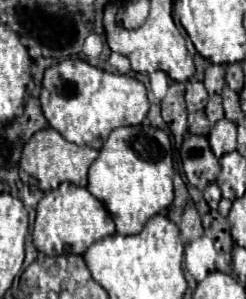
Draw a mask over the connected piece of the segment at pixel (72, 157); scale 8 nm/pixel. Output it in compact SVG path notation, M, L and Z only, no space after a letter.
M48 127L48 129L42 129L42 131L34 133L32 139L24 145L22 159L20 159L20 171L24 171L26 177L32 179L40 191L52 191L62 181L86 187L86 171L96 157L98 157L96 149L80 147L76 143L70 143L56 129Z

